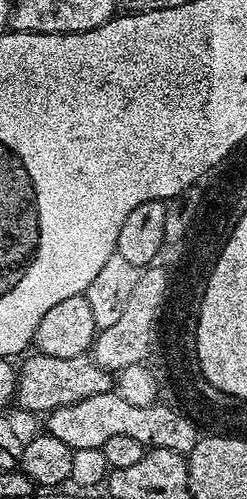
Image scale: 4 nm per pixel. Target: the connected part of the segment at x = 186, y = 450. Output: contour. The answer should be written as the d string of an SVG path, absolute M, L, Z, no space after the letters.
M114 392L89 396L89 400L79 400L77 404L69 404L65 408L57 408L46 415L46 433L57 436L57 440L69 444L76 452L82 450L102 451L105 440L113 436L130 436L133 440L141 440L145 448L169 448L169 452L177 452L184 456L191 453L201 437L201 431L190 422L188 415L174 405L156 404L140 408L138 404L129 404L121 400Z

